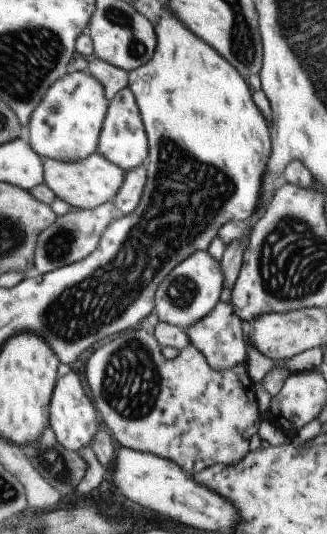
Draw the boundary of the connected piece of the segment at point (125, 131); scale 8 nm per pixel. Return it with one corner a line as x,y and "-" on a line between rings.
126,86
108,100
106,113
98,134
96,152
124,171
135,168
146,161
148,142
144,123
141,120
133,95

